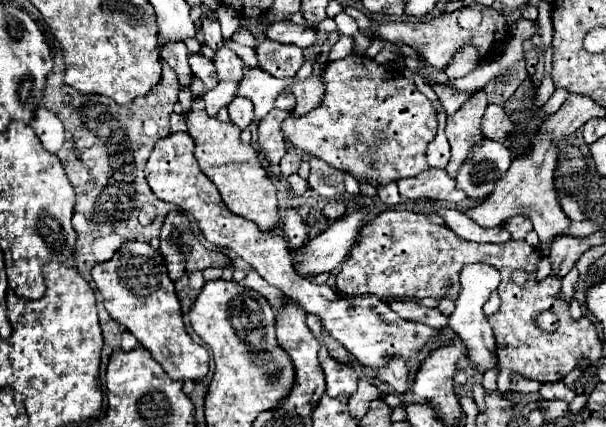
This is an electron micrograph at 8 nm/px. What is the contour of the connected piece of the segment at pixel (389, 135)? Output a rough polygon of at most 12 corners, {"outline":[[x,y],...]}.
{"outline":[[401,72],[327,82],[297,150],[385,186],[429,168],[437,108]]}

